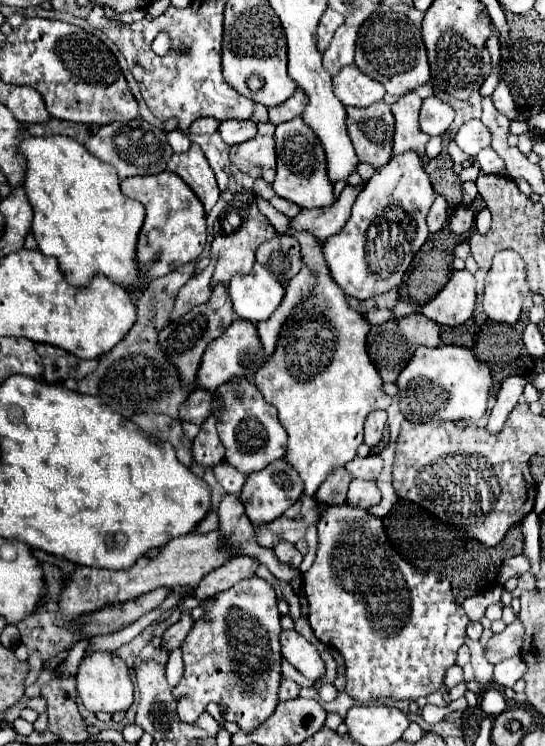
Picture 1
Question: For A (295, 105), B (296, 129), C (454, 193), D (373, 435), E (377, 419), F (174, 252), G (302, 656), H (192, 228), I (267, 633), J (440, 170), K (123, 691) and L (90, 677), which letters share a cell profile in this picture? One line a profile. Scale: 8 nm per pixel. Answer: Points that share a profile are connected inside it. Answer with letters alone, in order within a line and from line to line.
A
B
C J
D E
F H
G
I
K L

